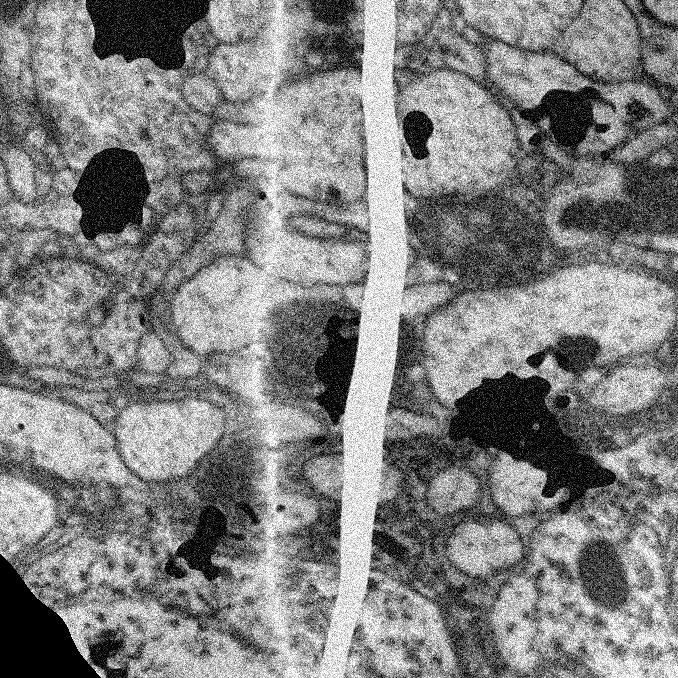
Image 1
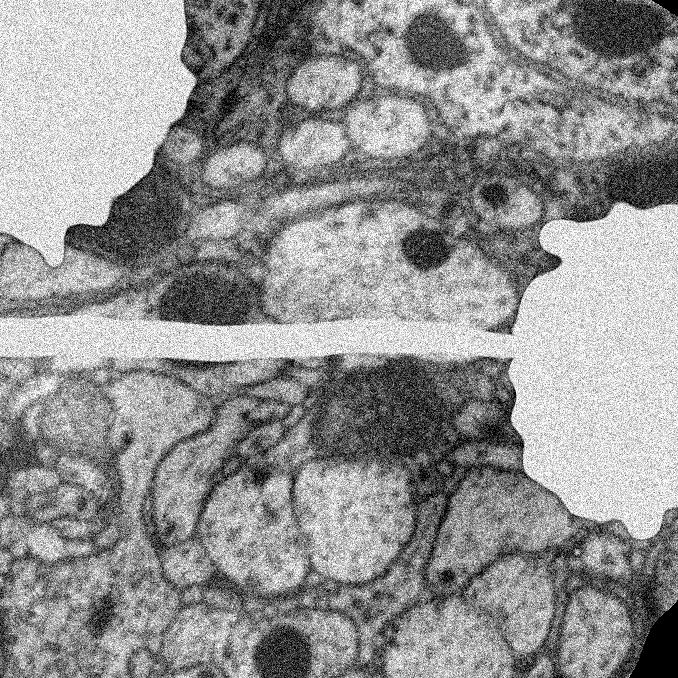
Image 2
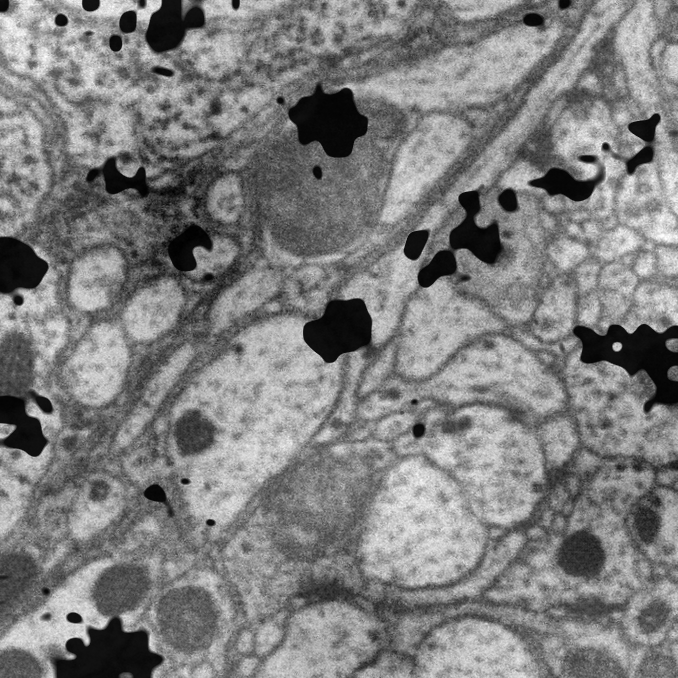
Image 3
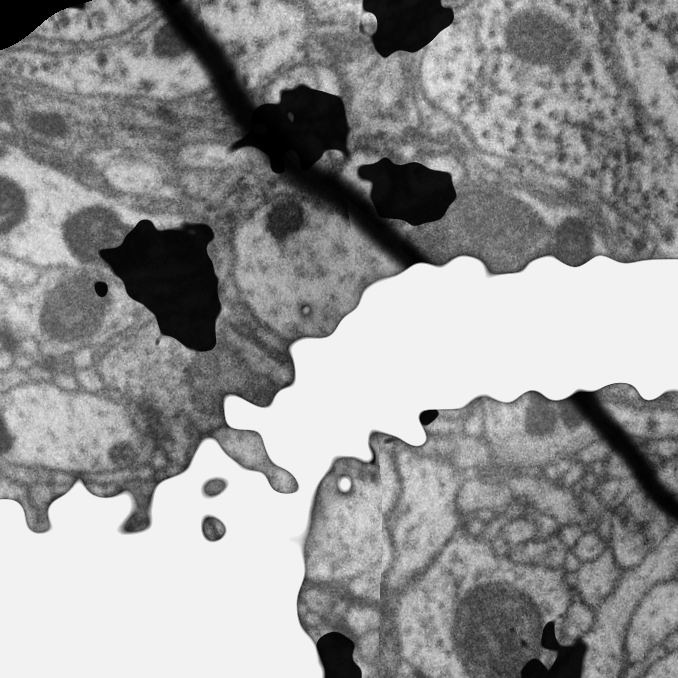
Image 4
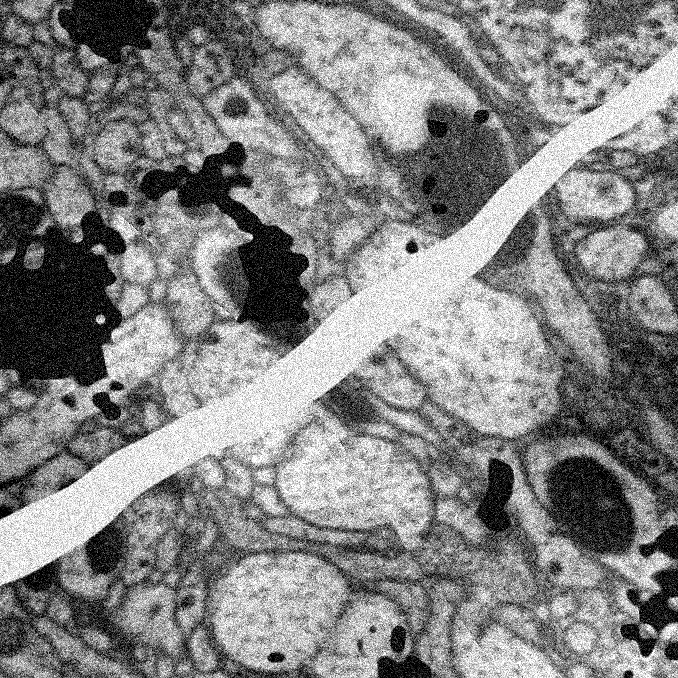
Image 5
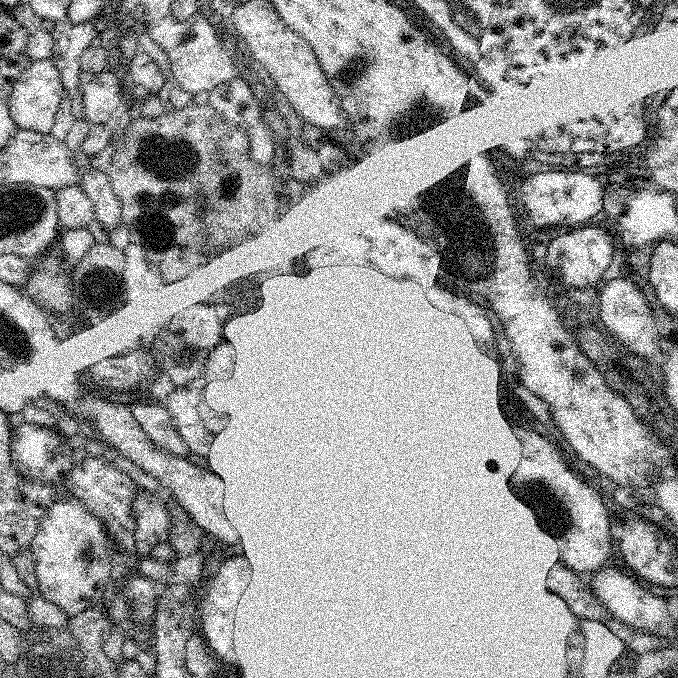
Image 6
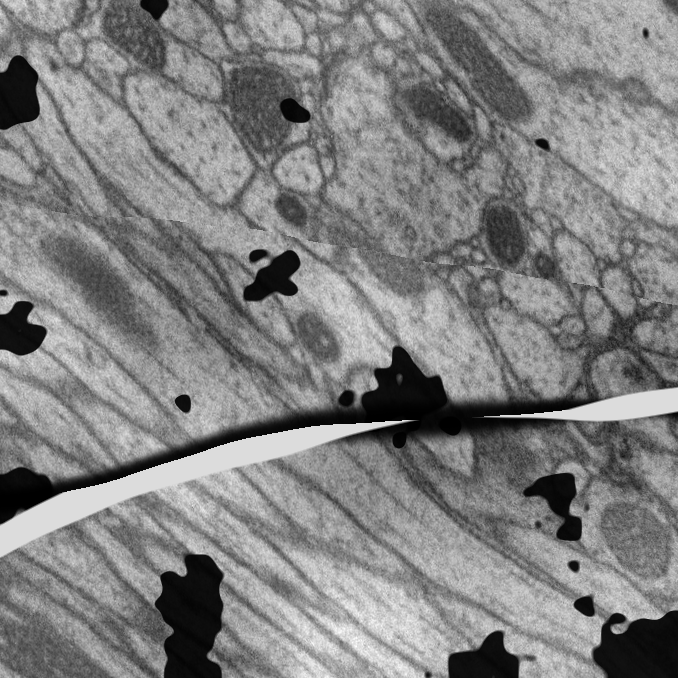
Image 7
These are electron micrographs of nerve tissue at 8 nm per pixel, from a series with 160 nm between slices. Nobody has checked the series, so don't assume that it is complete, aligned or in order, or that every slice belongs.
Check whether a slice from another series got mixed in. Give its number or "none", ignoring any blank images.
7

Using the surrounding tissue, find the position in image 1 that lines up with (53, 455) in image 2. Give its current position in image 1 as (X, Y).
(143, 280)

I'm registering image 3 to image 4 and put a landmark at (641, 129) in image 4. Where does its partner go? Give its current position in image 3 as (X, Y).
(262, 13)

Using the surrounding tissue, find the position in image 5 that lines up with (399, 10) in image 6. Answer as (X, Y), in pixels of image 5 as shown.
(425, 53)

